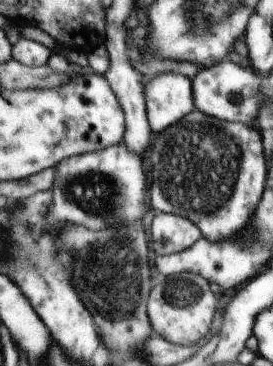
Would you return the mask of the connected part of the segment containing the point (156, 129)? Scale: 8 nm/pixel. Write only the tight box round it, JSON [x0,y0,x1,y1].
[143,73,194,133]

